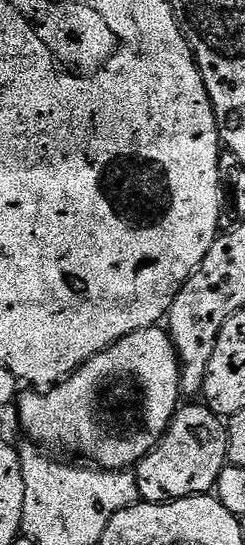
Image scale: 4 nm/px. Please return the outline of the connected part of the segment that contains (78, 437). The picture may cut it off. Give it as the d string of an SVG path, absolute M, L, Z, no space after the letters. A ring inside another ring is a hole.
M159 325L150 327L149 329L141 329L137 333L129 333L125 337L121 337L121 341L117 341L111 347L105 348L101 353L97 353L92 359L83 363L75 372L67 376L58 387L44 391L39 389L27 389L20 394L17 400L17 408L19 407L19 423L23 426L23 431L27 434L26 438L30 440L30 442L44 449L50 449L52 452L76 451L77 454L84 455L84 457L87 458L84 460L90 461L94 466L104 471L125 471L134 468L136 463L140 463L140 461L162 441L163 434L167 432L167 426L171 423L171 418L173 418L175 412L179 410L180 406L179 354L175 351L175 346L173 345L170 335Z

